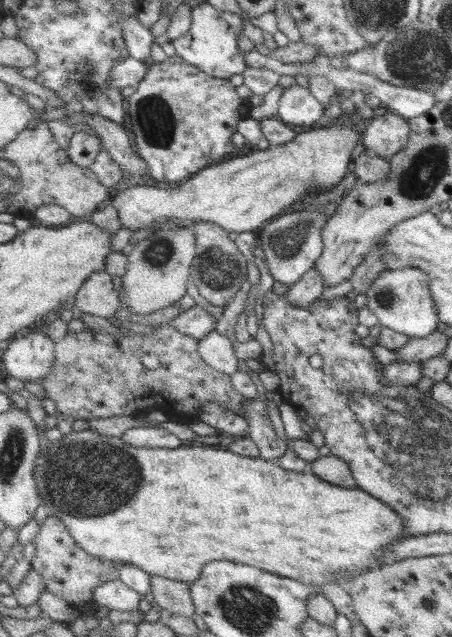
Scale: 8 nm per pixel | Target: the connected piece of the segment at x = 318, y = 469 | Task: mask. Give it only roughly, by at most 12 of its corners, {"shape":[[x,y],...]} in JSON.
{"shape":[[337,456],[310,464],[324,482],[358,488],[349,465]]}

